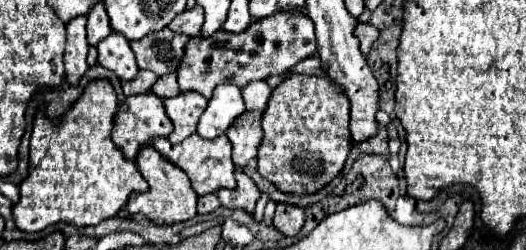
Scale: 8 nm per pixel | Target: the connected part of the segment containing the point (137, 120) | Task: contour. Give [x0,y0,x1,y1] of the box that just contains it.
[112,92,174,162]

